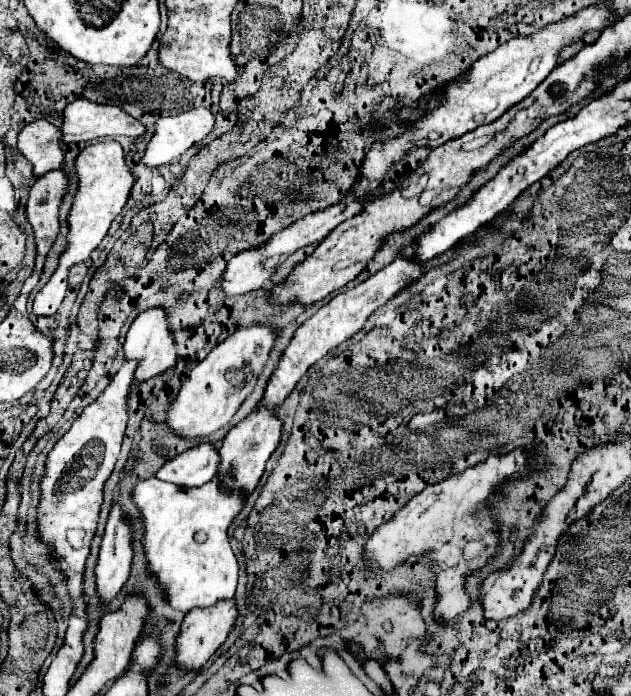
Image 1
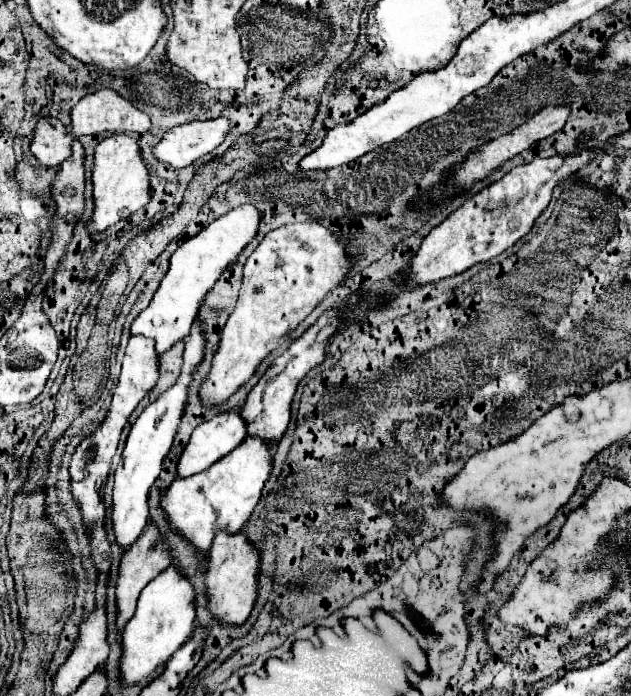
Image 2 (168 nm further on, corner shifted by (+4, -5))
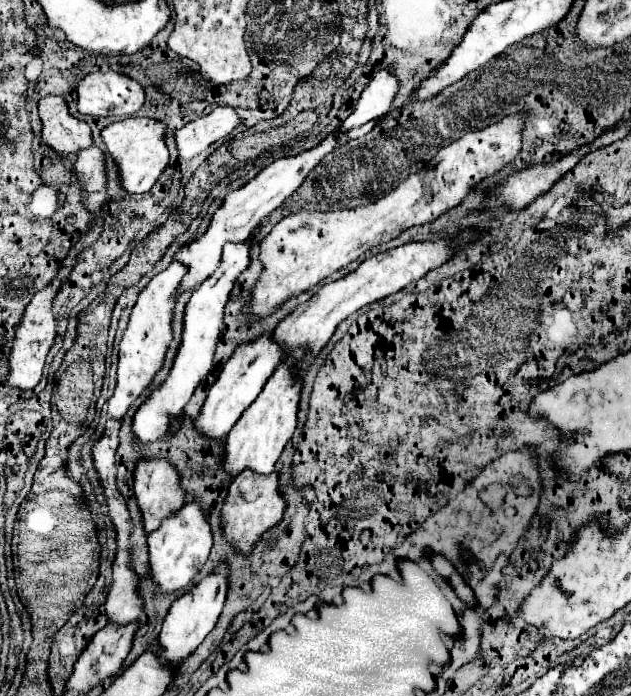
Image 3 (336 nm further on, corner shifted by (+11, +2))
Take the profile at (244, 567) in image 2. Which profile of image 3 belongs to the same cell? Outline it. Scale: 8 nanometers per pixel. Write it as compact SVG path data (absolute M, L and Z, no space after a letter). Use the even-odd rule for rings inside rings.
M273 471L269 477L257 477L257 473L241 473L237 481L233 481L227 489L227 497L221 505L221 529L227 543L249 557L255 549L255 545L261 541L263 533L267 533L277 521L281 521L281 515L285 511L283 497L277 493L277 471Z

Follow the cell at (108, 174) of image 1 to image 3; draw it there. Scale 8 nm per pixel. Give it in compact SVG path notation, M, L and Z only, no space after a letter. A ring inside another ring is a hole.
M127 117L115 121L101 131L107 153L117 165L117 175L121 179L121 189L125 195L143 195L149 193L169 161L169 151L163 141L165 125L149 117Z

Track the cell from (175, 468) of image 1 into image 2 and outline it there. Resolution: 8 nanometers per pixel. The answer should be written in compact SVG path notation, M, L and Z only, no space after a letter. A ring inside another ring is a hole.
M234 408L230 412L218 414L206 422L202 422L194 432L190 442L186 444L182 458L178 462L178 476L186 478L192 474L198 474L206 468L210 468L216 460L220 460L222 456L226 456L228 452L232 452L232 448L236 448L236 444L242 444L242 440L248 436L246 432L246 420L240 416L240 408Z

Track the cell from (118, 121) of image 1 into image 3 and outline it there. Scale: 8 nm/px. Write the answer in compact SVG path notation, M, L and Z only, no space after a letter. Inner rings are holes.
M91 73L77 85L77 109L93 117L131 117L145 101L141 85L121 73Z

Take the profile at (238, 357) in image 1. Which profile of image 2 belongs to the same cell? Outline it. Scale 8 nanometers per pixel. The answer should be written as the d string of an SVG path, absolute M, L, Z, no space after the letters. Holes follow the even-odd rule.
M316 222L286 224L268 232L244 266L238 304L222 330L212 370L198 392L202 404L206 408L220 404L234 394L240 384L250 380L264 356L278 348L282 338L288 336L330 290L346 280L354 260L360 258L364 258L364 254L348 254L346 244Z

